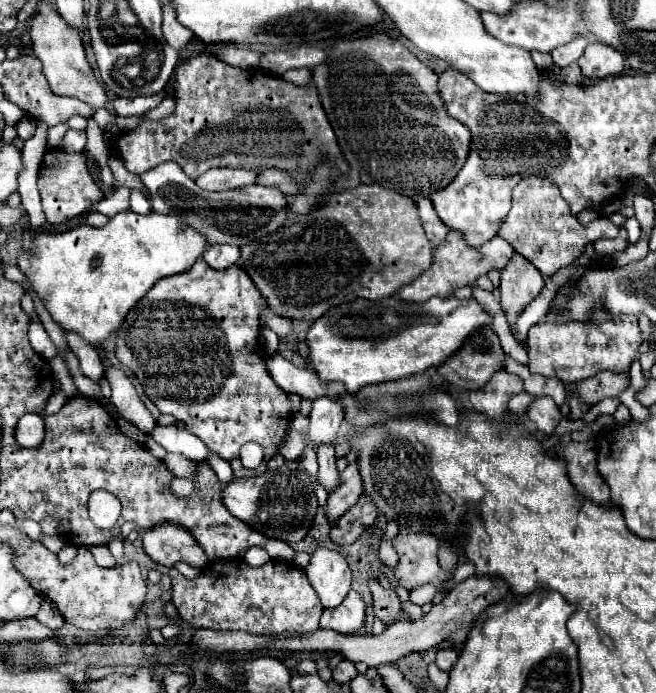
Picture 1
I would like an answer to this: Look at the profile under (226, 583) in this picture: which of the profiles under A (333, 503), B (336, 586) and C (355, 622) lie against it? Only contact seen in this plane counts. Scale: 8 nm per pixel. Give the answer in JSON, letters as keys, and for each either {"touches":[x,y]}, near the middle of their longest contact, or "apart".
{"A":"apart","B":{"touches":[313,589]},"C":{"touches":[320,617]}}

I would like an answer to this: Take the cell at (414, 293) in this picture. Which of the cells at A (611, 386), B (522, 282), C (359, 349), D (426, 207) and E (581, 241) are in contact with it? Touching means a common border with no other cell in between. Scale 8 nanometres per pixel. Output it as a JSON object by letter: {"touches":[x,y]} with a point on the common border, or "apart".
{"A":"apart","B":{"touches":[508,262]},"C":{"touches":[422,301]},"D":{"touches":[443,239]},"E":{"touches":[507,241]}}

